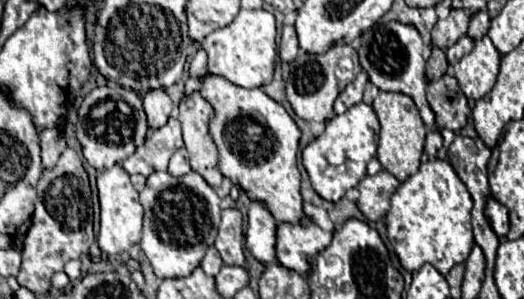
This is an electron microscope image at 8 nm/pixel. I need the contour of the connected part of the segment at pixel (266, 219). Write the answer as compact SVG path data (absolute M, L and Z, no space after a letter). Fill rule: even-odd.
M253 201L251 207L249 207L247 235L245 235L247 249L251 251L251 255L259 263L271 265L271 263L277 261L275 243L277 243L277 221L265 209L265 205Z

